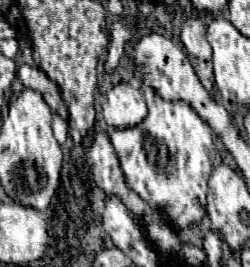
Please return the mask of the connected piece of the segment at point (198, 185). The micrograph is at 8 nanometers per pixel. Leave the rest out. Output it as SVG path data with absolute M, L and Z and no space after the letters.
M143 85L141 89L147 99L147 117L133 131L113 129L109 139L117 151L127 187L153 209L163 211L169 225L181 231L191 223L201 223L207 215L205 197L213 169L213 133L185 101L165 101L149 87Z

